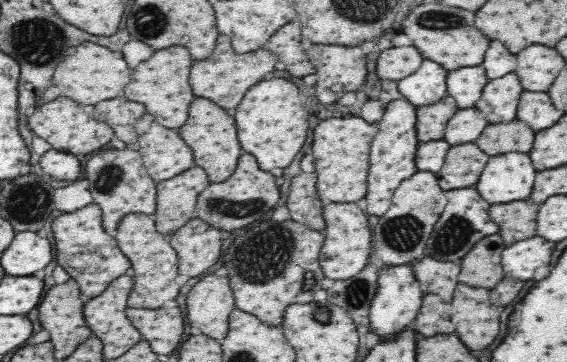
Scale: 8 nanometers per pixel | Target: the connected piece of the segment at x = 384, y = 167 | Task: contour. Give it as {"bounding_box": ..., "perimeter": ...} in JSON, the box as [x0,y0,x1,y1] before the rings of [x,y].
{"bounding_box":[366,98,418,216],"perimeter":[[[406,98],[392,101],[386,105],[384,117],[378,123],[378,133],[372,141],[372,153],[370,153],[370,173],[368,173],[368,195],[366,195],[366,213],[368,216],[382,216],[392,203],[392,193],[398,189],[398,185],[416,173],[414,165],[414,153],[418,149],[416,139],[416,107]]]}

